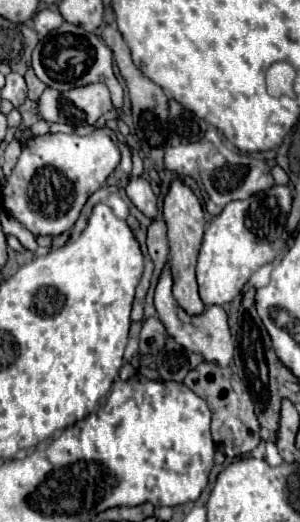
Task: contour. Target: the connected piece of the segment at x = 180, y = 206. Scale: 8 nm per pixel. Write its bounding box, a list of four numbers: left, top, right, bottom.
[163,178,205,314]

